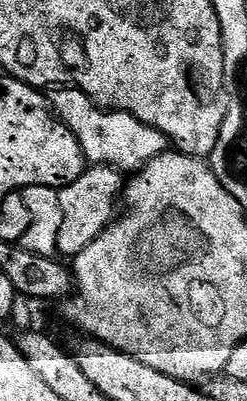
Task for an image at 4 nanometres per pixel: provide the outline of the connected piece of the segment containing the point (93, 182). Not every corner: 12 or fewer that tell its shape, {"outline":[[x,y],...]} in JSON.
{"outline":[[93,165],[60,188],[62,256],[79,254],[119,211],[123,175]]}

